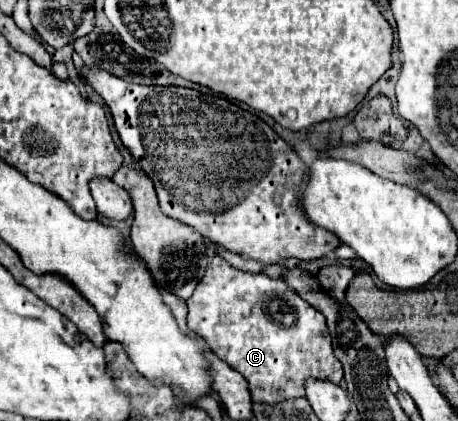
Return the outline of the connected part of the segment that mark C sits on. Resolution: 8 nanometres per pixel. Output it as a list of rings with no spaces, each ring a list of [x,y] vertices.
[[[216,256],[208,264],[194,294],[188,298],[188,310],[188,328],[202,336],[222,362],[238,370],[248,380],[254,402],[276,404],[288,398],[304,396],[306,378],[328,380],[332,384],[340,384],[342,380],[342,364],[332,352],[332,338],[324,324],[324,316],[304,302],[298,292],[292,292],[284,280],[264,276],[262,272],[252,274],[236,270],[224,258]]]

